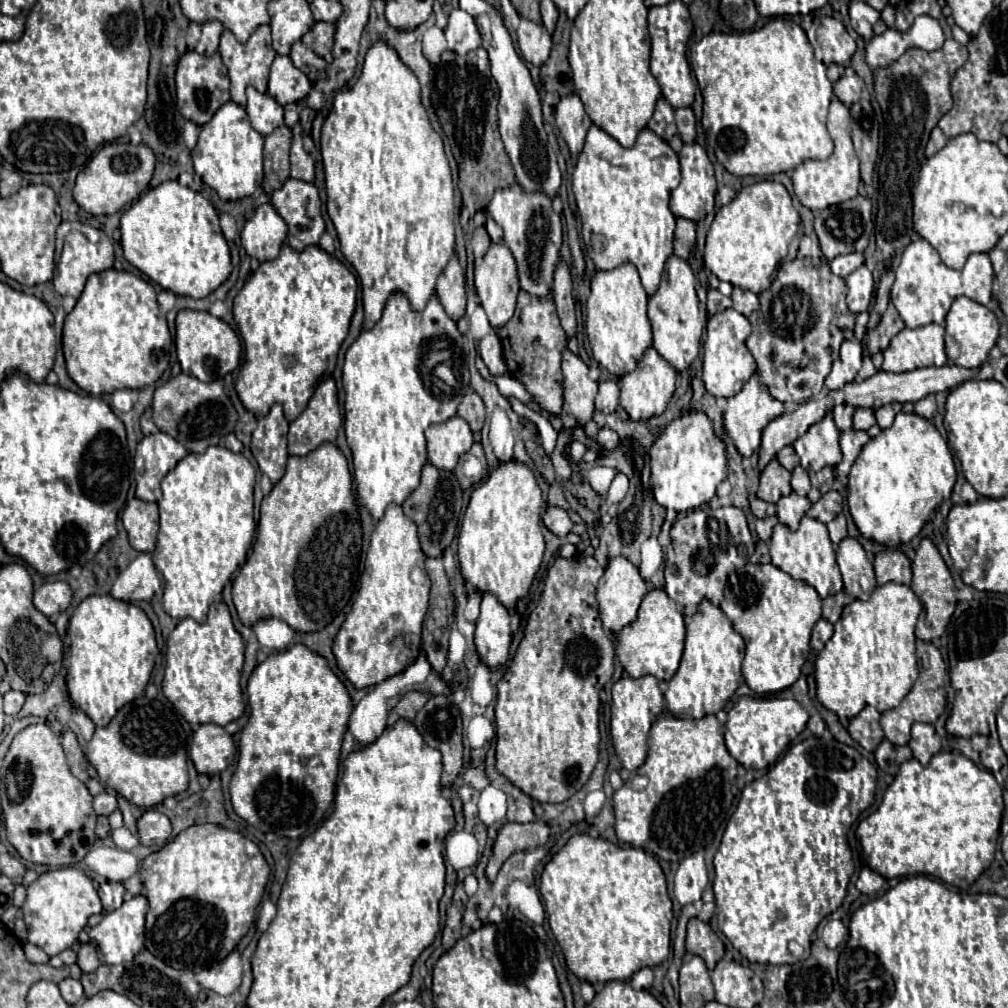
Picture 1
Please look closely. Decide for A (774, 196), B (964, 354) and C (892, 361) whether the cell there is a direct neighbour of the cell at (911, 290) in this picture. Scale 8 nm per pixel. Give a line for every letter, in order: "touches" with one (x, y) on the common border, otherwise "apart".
A: apart
B: touches (966, 297)
C: touches (924, 325)

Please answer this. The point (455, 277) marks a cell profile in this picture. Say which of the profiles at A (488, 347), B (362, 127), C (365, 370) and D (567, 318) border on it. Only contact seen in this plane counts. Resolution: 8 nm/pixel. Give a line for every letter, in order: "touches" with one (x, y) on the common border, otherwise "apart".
A: apart
B: touches (441, 273)
C: touches (444, 310)
D: apart

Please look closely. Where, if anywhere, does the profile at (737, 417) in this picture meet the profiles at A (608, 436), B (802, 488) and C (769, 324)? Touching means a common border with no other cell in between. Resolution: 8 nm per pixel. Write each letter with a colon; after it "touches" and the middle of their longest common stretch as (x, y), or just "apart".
A: apart
B: apart
C: touches (768, 390)

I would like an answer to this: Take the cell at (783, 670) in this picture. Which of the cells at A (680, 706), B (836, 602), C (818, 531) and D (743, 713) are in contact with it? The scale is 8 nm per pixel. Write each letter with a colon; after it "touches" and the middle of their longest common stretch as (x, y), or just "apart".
A: touches (740, 637)
B: touches (821, 607)
C: touches (797, 579)
D: touches (762, 696)

